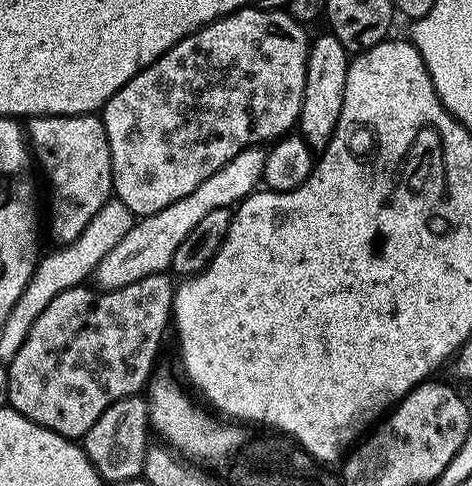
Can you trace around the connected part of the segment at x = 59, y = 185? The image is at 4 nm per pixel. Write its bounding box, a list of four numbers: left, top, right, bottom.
[27,112,114,243]

